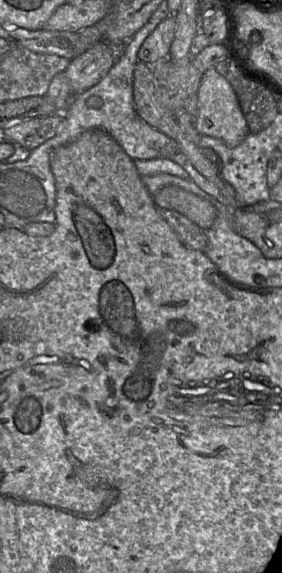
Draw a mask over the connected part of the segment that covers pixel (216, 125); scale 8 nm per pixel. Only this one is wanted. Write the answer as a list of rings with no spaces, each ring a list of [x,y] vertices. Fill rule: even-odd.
[[[215,68],[205,71],[196,94],[196,128],[201,135],[222,140],[228,147],[238,146],[250,133],[237,95],[229,81]]]

